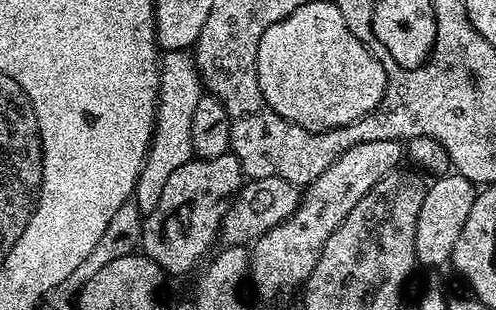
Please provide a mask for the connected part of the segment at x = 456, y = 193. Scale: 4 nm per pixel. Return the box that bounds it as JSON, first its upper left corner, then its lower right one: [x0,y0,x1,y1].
[414,174,476,270]

